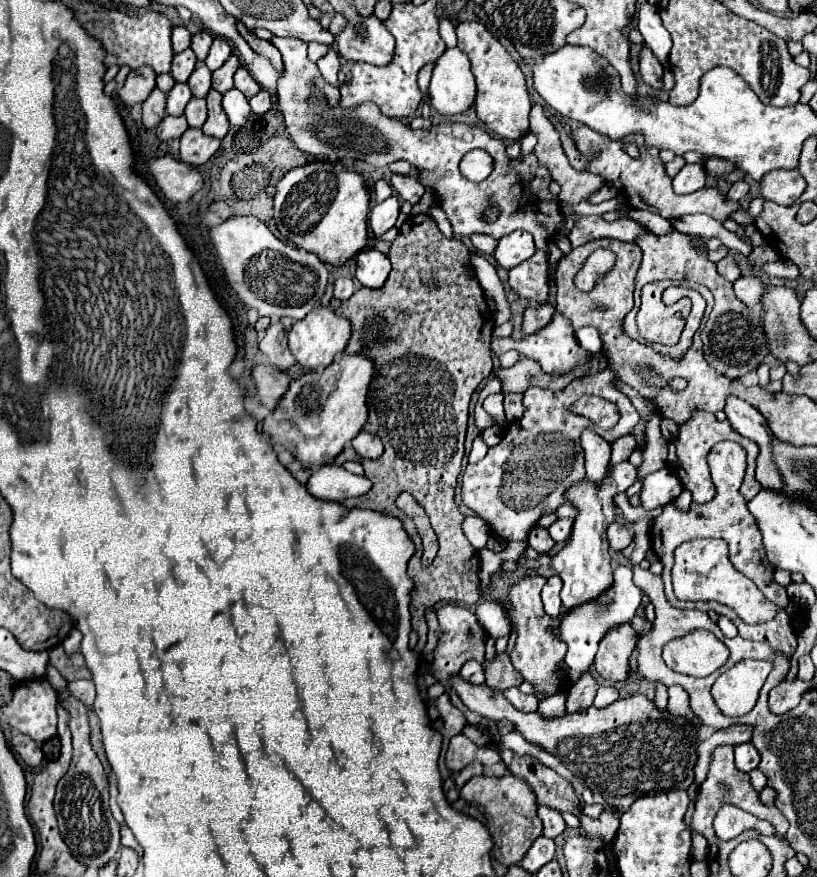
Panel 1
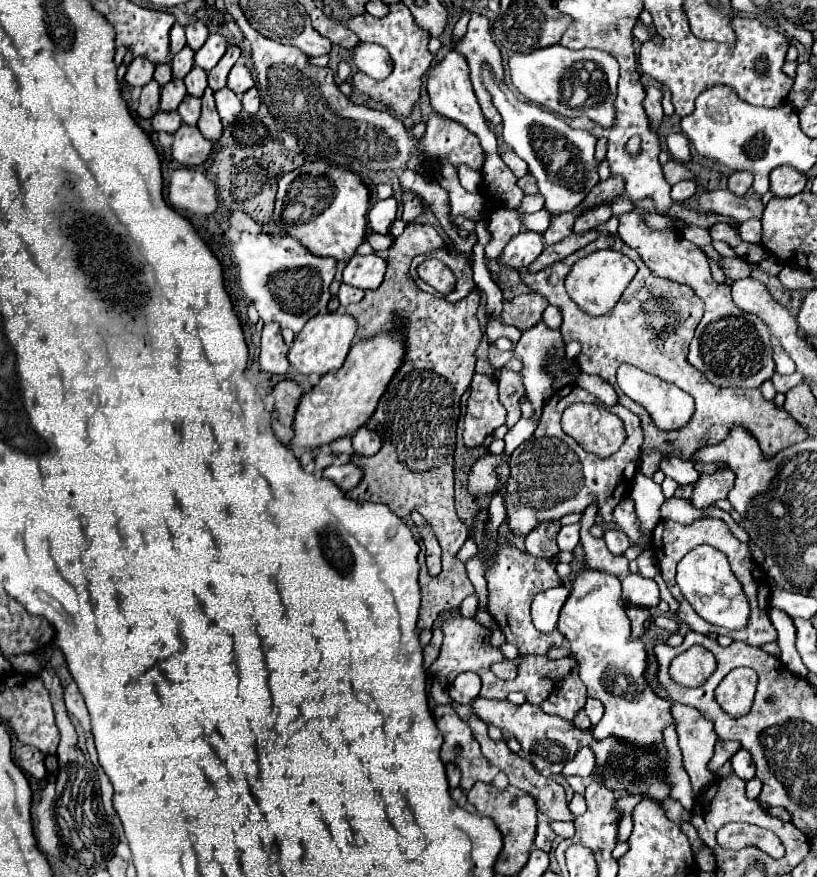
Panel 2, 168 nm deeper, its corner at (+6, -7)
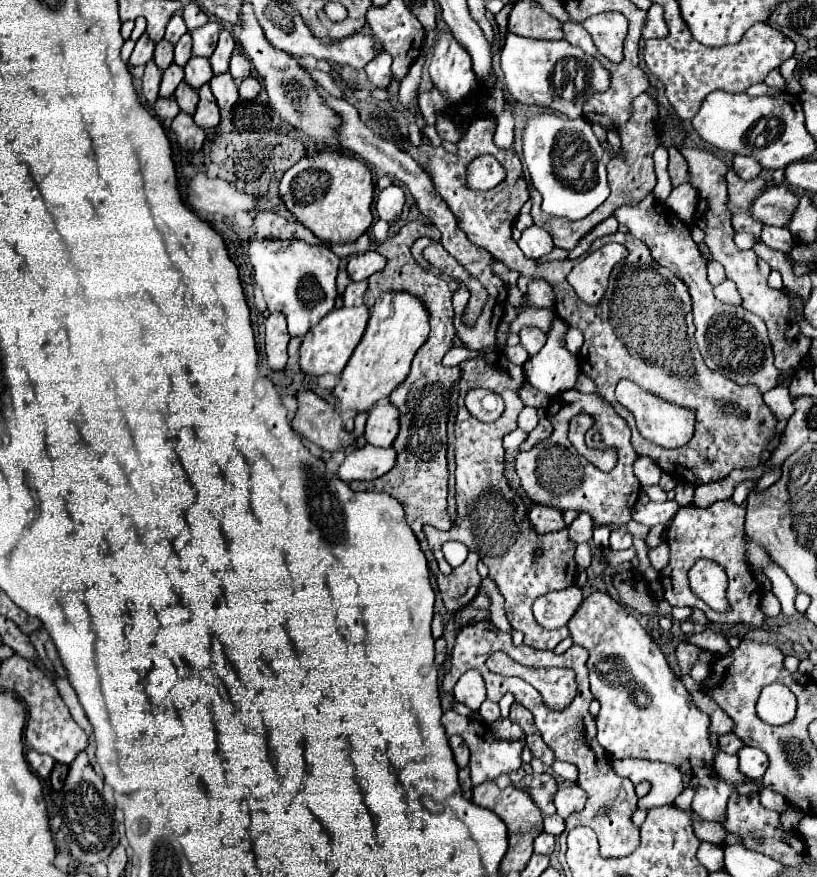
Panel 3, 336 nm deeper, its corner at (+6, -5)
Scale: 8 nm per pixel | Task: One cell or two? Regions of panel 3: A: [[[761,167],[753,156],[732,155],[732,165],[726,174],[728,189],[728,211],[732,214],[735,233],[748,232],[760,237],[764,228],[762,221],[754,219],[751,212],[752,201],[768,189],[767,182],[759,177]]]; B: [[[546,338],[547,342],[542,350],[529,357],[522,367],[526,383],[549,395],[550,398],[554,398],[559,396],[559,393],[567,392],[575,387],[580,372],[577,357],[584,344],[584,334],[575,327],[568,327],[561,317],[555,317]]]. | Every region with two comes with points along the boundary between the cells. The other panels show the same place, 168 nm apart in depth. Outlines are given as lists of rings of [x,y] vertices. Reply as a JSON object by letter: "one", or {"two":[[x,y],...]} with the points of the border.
{"A":{"two":[[731,166],[743,179],[748,180],[756,175],[758,176]]},"B":{"two":[[568,327],[564,336],[565,346],[576,357]]}}

